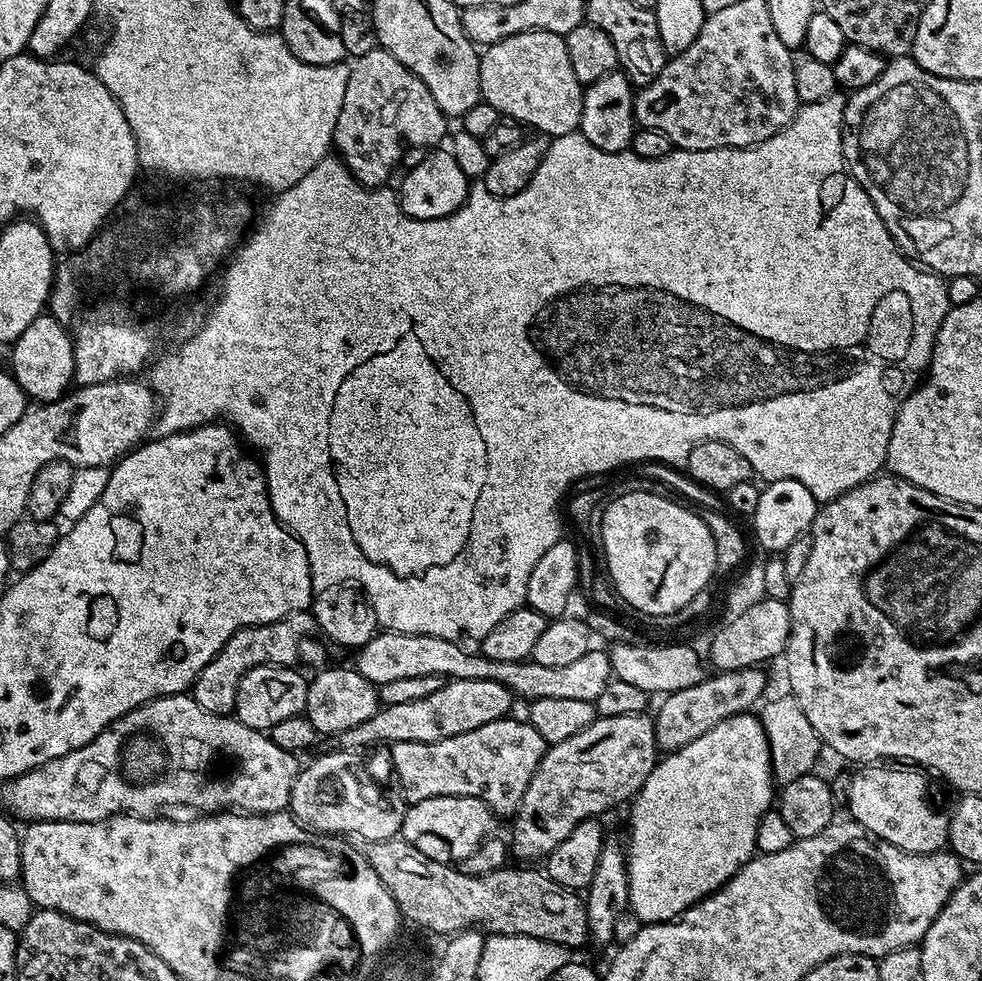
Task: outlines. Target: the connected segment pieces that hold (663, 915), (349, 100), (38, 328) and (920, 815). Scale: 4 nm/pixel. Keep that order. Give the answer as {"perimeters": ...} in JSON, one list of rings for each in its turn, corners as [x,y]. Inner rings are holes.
{"perimeters":[[[[751,711],[726,718],[722,722],[718,722],[718,726],[706,730],[706,734],[702,734],[702,738],[694,738],[694,742],[682,746],[678,751],[667,753],[663,759],[656,763],[650,778],[646,778],[646,782],[641,786],[630,804],[632,813],[628,816],[626,859],[628,862],[628,907],[631,912],[644,924],[662,924],[666,920],[675,920],[683,916],[686,909],[693,908],[697,902],[705,900],[707,896],[717,892],[730,878],[734,878],[734,874],[738,874],[738,870],[742,870],[744,864],[747,864],[753,856],[757,855],[758,822],[763,818],[764,813],[773,807],[773,804],[774,777],[770,746],[759,715],[753,714]]],[[[377,46],[351,61],[346,98],[342,98],[342,110],[338,110],[338,122],[334,126],[332,142],[339,159],[344,161],[358,183],[365,188],[378,188],[389,183],[392,167],[399,165],[403,151],[408,147],[420,146],[428,150],[439,145],[436,143],[449,135],[450,127],[448,128],[447,123],[449,121],[444,112],[438,110],[438,102],[434,102],[430,90],[426,90],[426,82],[406,70],[406,66],[402,66],[402,62],[394,58],[394,54]]],[[[41,314],[22,330],[22,334],[11,345],[12,377],[18,382],[24,395],[36,402],[58,400],[74,384],[74,340],[69,329],[53,318]]],[[[864,766],[853,775],[847,811],[872,836],[907,852],[939,852],[948,842],[949,813],[939,812],[928,797],[925,773],[908,766]],[[909,768],[909,769],[908,769]],[[916,771],[916,772],[911,772]],[[924,775],[924,776],[923,776]]]]}

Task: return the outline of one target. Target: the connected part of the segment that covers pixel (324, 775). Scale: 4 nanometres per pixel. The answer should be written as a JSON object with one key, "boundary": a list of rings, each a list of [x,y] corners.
{"boundary":[[[335,750],[301,767],[292,787],[290,811],[301,824],[325,834],[361,836],[364,842],[391,840],[404,821],[406,801],[395,791],[387,792],[360,761],[356,750]]]}

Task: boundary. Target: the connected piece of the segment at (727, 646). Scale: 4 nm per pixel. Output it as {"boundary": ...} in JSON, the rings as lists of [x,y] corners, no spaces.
{"boundary":[[[764,597],[760,602],[756,602],[741,616],[725,621],[725,625],[715,634],[710,644],[709,663],[715,665],[717,671],[736,671],[742,668],[755,667],[759,664],[766,664],[766,661],[774,656],[781,657],[787,648],[789,640],[790,614],[787,601],[770,599]]]}

